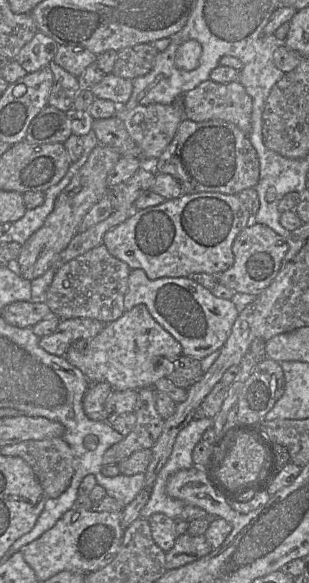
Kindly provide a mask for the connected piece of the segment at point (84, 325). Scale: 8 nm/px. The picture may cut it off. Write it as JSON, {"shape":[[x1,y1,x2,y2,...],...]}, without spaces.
{"shape":[[90,318,62,319,53,334,39,339,39,345,52,355,64,357,73,343,92,339,104,327,104,322]]}

